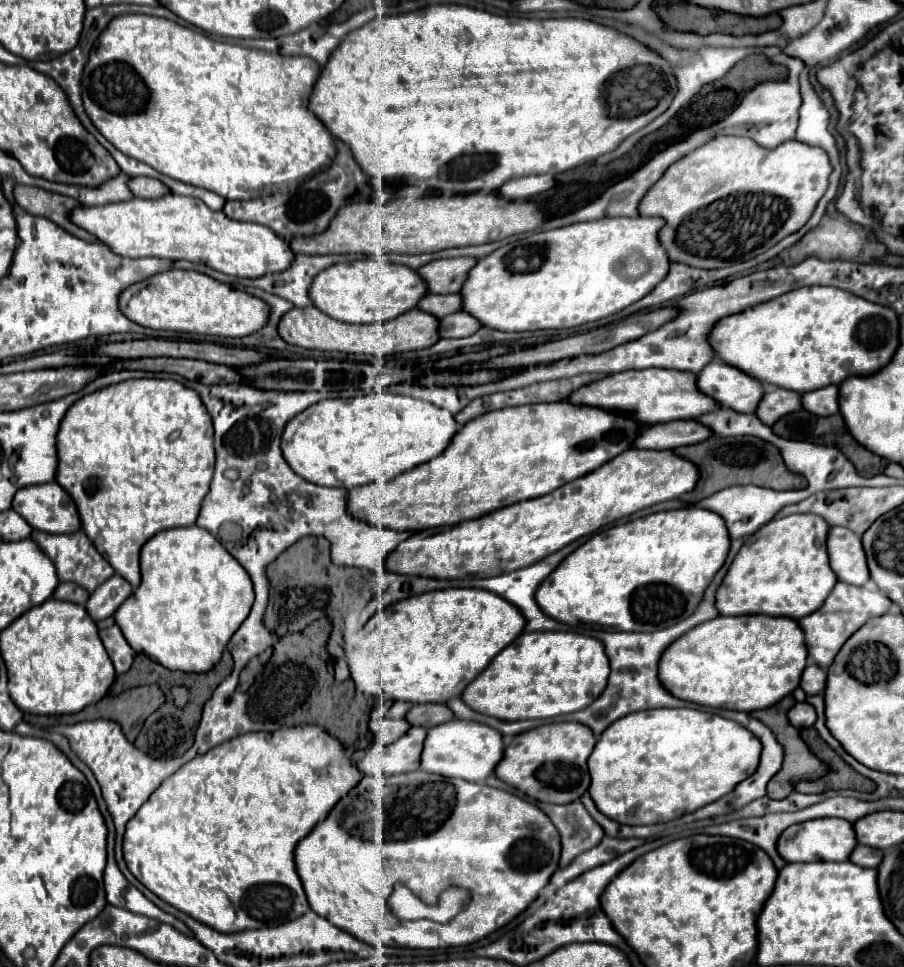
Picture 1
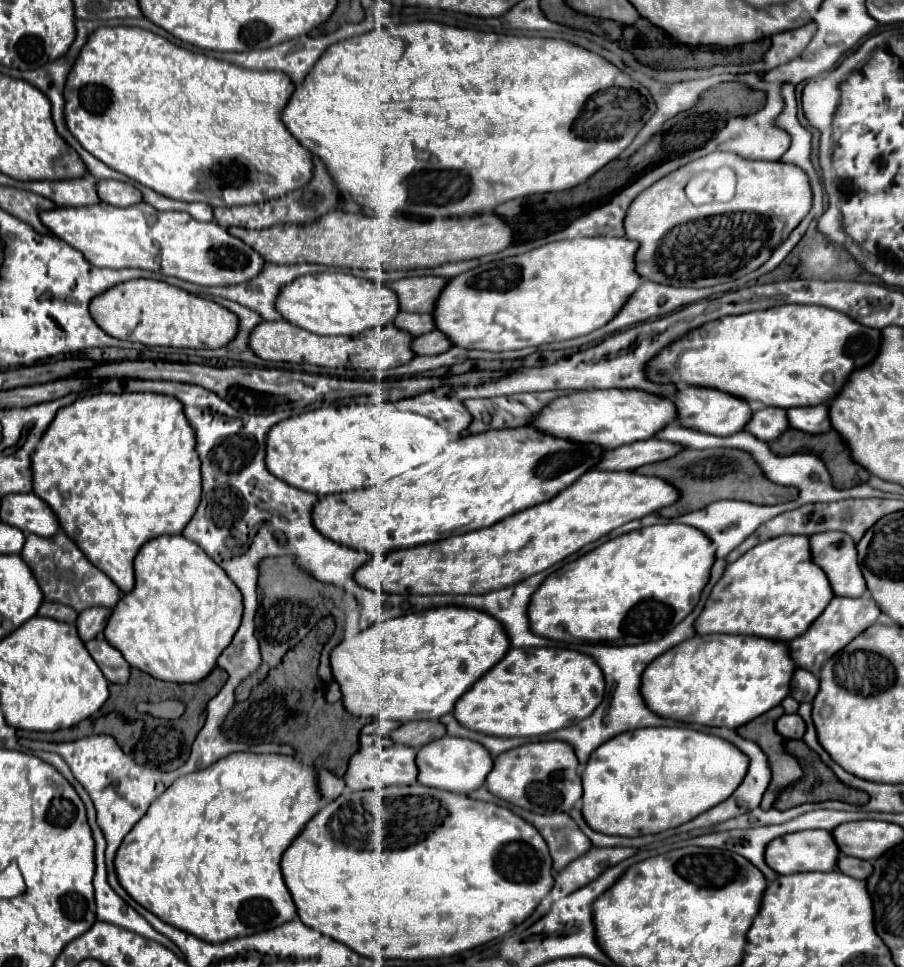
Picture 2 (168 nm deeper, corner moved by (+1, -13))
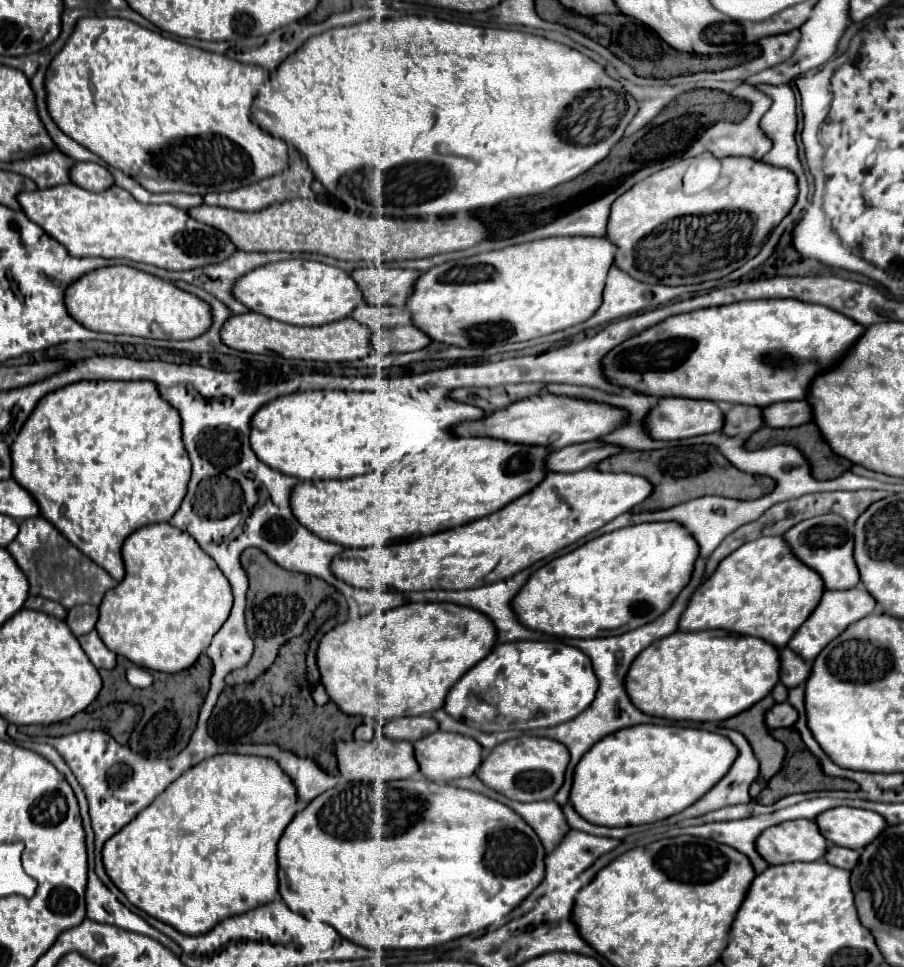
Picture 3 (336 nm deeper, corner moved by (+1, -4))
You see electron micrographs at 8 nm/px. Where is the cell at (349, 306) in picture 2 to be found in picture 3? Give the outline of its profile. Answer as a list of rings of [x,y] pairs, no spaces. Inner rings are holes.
[[[286,259],[260,265],[242,275],[232,285],[232,293],[250,311],[288,325],[326,325],[348,317],[362,301],[358,285],[346,271],[304,259]]]

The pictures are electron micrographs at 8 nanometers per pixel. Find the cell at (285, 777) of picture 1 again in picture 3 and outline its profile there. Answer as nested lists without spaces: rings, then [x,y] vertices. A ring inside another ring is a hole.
[[[236,753],[216,755],[212,759],[206,759],[204,763],[198,763],[196,767],[188,769],[180,779],[176,779],[172,783],[172,787],[168,787],[168,791],[164,791],[164,795],[160,795],[160,799],[156,799],[156,803],[151,803],[140,811],[140,815],[136,815],[136,819],[132,819],[132,823],[128,827],[124,827],[124,831],[120,831],[120,835],[112,837],[102,849],[102,863],[104,863],[106,875],[128,897],[128,901],[132,905],[136,905],[138,909],[146,911],[148,915],[152,915],[160,921],[166,921],[168,925],[176,927],[176,931],[180,931],[180,933],[200,935],[200,933],[212,929],[218,921],[222,921],[226,917],[240,915],[244,911],[250,911],[252,907],[258,907],[258,905],[264,905],[264,903],[270,903],[272,899],[276,899],[276,895],[278,895],[276,843],[282,837],[286,825],[292,821],[294,813],[296,813],[296,787],[292,785],[290,777],[280,769],[280,765],[274,759],[254,757],[254,755],[236,755]]]

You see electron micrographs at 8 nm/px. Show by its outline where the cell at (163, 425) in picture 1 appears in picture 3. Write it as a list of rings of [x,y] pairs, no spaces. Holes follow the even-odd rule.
[[[78,381],[78,383],[70,383],[62,389],[50,391],[48,395],[44,395],[38,401],[36,409],[32,411],[32,415],[26,419],[24,427],[16,435],[16,439],[10,447],[10,459],[12,459],[12,479],[34,497],[34,501],[38,503],[38,509],[40,509],[40,517],[50,519],[48,523],[52,523],[76,549],[84,551],[84,555],[88,555],[94,563],[104,567],[104,571],[108,571],[116,581],[122,581],[122,577],[124,577],[124,563],[122,563],[122,555],[120,555],[124,539],[144,525],[168,521],[174,515],[176,507],[180,507],[180,503],[186,495],[186,485],[190,481],[190,469],[192,469],[188,453],[182,443],[180,415],[160,397],[160,393],[152,381],[116,381],[116,383]]]

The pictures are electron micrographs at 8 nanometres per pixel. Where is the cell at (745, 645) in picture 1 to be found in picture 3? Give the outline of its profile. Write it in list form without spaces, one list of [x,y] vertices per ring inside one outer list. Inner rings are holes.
[[[722,629],[698,631],[698,633],[674,633],[650,647],[646,647],[630,665],[624,679],[626,693],[636,709],[646,715],[676,719],[676,721],[722,721],[734,717],[754,703],[764,699],[778,681],[780,653],[764,639],[726,633]]]

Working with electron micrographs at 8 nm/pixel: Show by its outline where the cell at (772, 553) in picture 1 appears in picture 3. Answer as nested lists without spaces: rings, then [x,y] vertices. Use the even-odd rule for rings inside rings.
[[[760,537],[744,543],[728,555],[712,577],[692,595],[678,631],[724,629],[730,633],[760,637],[784,649],[798,627],[816,609],[824,583],[816,571],[804,567],[782,537]]]

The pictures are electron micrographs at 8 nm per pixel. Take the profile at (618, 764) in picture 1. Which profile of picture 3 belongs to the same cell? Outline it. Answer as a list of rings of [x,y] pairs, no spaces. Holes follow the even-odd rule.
[[[662,725],[626,727],[604,737],[580,759],[580,763],[574,769],[570,803],[582,819],[594,825],[626,827],[654,823],[690,807],[696,799],[700,799],[700,795],[704,795],[716,785],[716,779],[726,775],[734,759],[736,747],[732,747],[732,743],[728,743],[728,739],[724,739],[724,735],[718,733]]]

